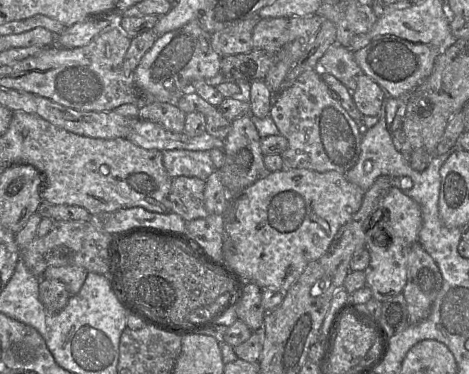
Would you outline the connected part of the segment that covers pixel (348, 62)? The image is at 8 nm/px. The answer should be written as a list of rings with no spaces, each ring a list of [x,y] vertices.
[[[334,44],[328,48],[319,59],[317,67],[322,72],[331,74],[343,84],[350,78],[363,73],[356,63],[353,53],[339,44]]]

